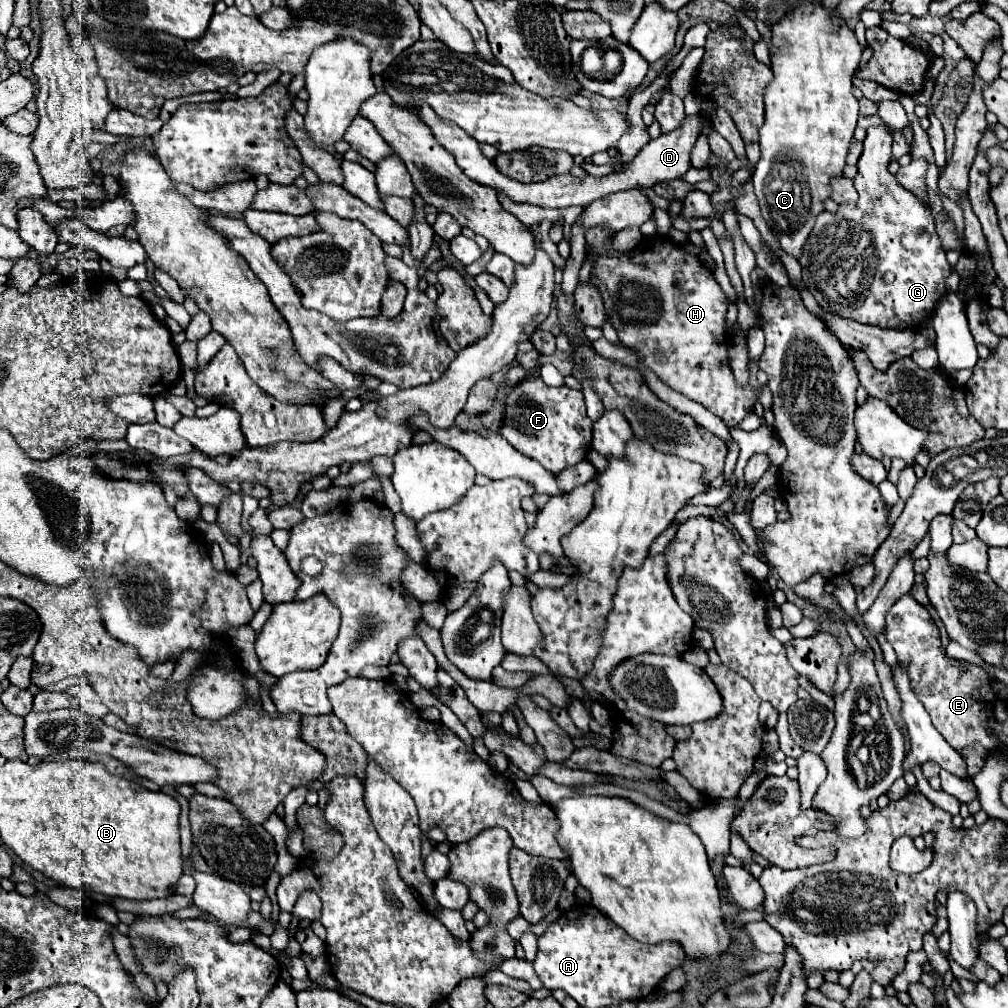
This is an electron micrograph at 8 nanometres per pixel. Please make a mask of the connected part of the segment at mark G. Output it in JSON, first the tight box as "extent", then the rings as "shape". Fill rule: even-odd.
{"extent":[799,125,951,329],"shape":[[[873,125],[867,129],[867,137],[865,137],[865,149],[863,149],[863,155],[857,163],[859,167],[859,173],[855,177],[855,189],[859,193],[859,201],[855,205],[839,205],[839,211],[837,213],[829,213],[829,211],[823,211],[819,217],[817,217],[817,223],[811,231],[811,237],[807,239],[807,247],[803,247],[803,257],[799,259],[801,267],[803,267],[803,283],[805,287],[813,293],[813,297],[817,299],[817,303],[835,313],[835,315],[841,315],[841,317],[847,317],[847,319],[855,319],[859,323],[865,323],[865,325],[877,325],[877,327],[887,327],[887,329],[919,329],[921,325],[925,325],[929,319],[931,319],[931,313],[935,311],[935,305],[945,297],[947,289],[945,289],[945,279],[947,275],[951,273],[951,265],[947,263],[945,259],[945,251],[941,247],[941,241],[935,233],[935,219],[931,215],[931,211],[927,211],[925,203],[921,203],[911,191],[903,189],[895,175],[889,173],[887,165],[891,161],[891,143],[893,143],[893,131],[885,125]]]}

